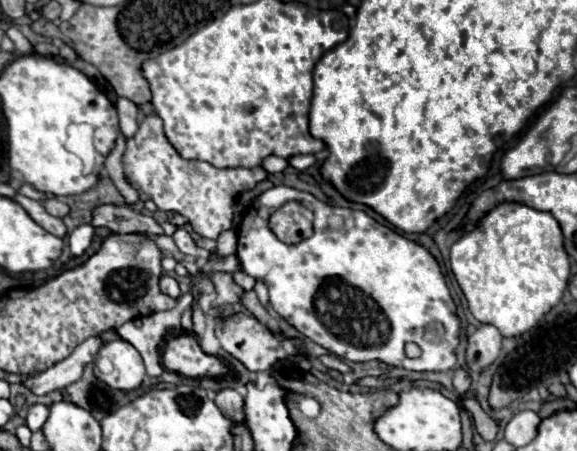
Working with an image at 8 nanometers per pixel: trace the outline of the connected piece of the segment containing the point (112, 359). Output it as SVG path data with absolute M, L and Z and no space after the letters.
M111 340L101 346L95 358L95 376L111 388L135 390L145 378L141 354L125 340Z

